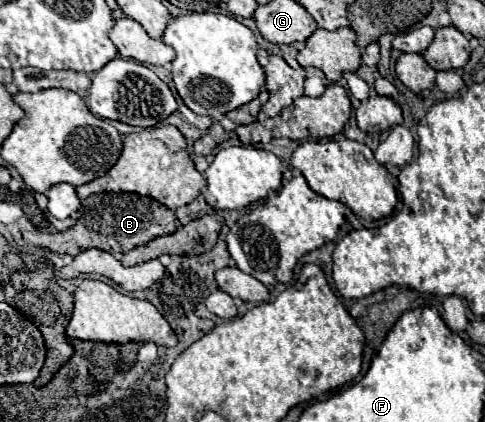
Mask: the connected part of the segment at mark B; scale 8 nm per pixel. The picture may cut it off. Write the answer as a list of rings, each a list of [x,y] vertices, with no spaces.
[[[101,192],[91,194],[81,202],[81,214],[73,228],[57,234],[47,234],[41,230],[23,232],[23,240],[31,242],[33,246],[43,246],[59,254],[71,254],[77,256],[79,252],[87,248],[101,248],[105,252],[129,252],[135,246],[147,244],[149,240],[157,236],[165,236],[177,230],[177,218],[175,212],[167,206],[159,204],[153,198],[139,196],[139,194],[123,194],[123,192]]]

